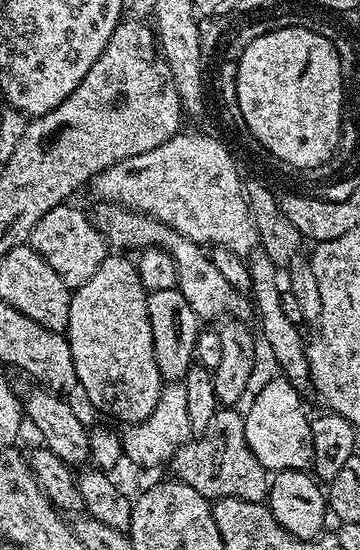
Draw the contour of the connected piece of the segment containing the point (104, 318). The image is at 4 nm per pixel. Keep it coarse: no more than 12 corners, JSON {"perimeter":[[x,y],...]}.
{"perimeter":[[135,260],[74,289],[65,333],[99,412],[141,423],[165,385]]}

